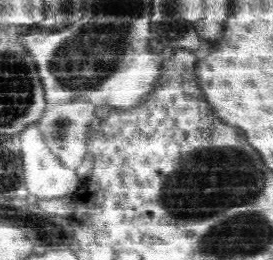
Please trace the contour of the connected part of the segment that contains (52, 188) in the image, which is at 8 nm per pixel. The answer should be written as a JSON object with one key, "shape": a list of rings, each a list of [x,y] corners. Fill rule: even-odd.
{"shape":[[[35,124],[28,127],[28,131],[20,133],[22,143],[20,153],[23,158],[23,182],[26,185],[26,192],[38,199],[55,199],[65,196],[74,196],[74,193],[81,190],[83,182],[75,171],[67,169],[60,164],[57,158],[50,153],[42,141],[41,135],[37,133]]]}

